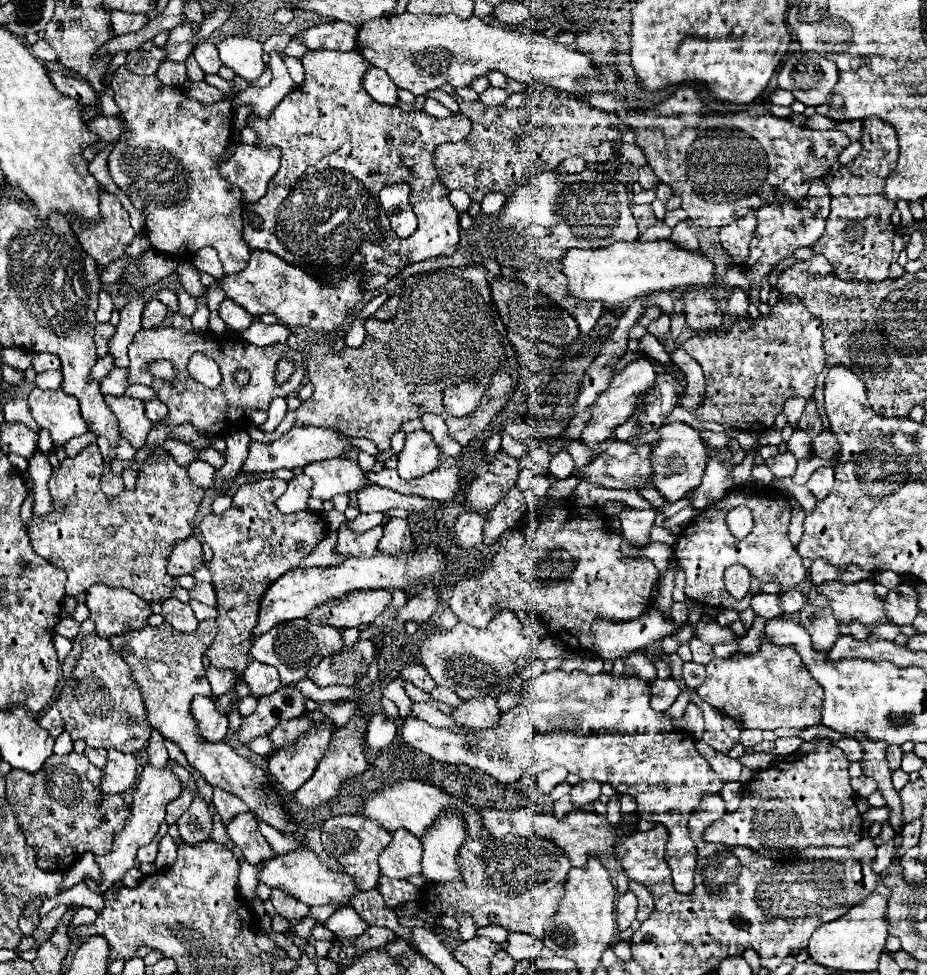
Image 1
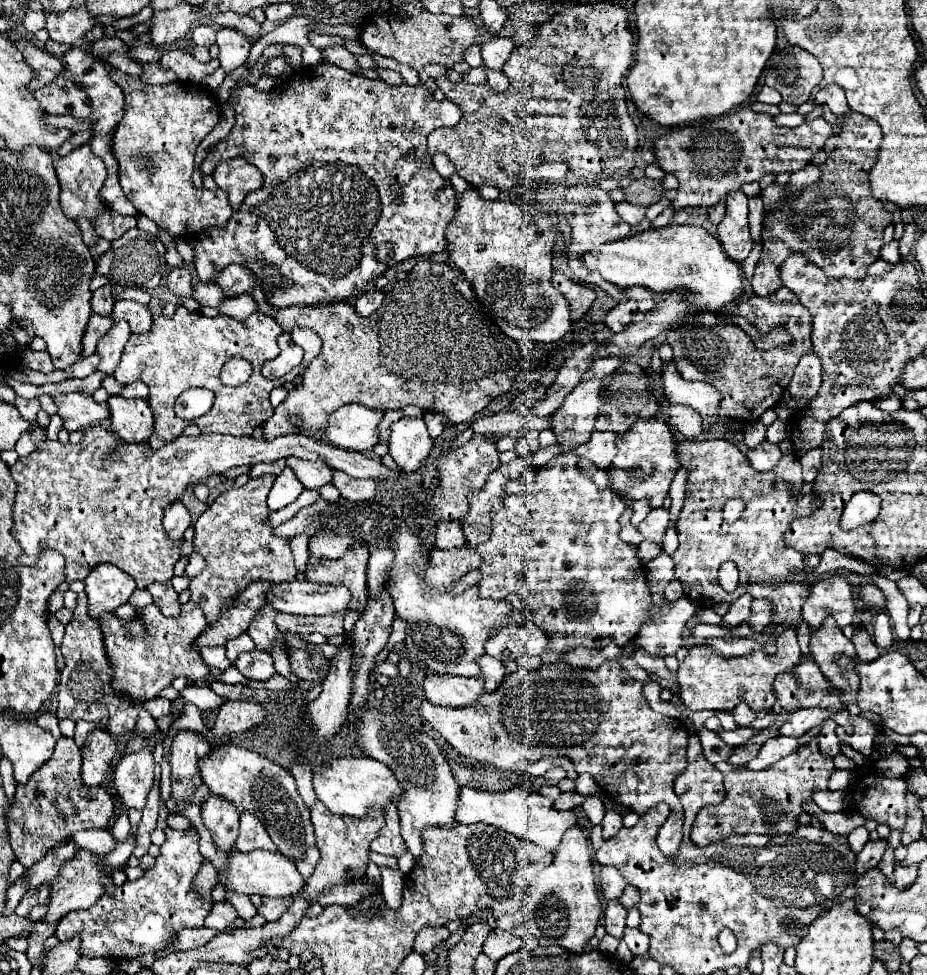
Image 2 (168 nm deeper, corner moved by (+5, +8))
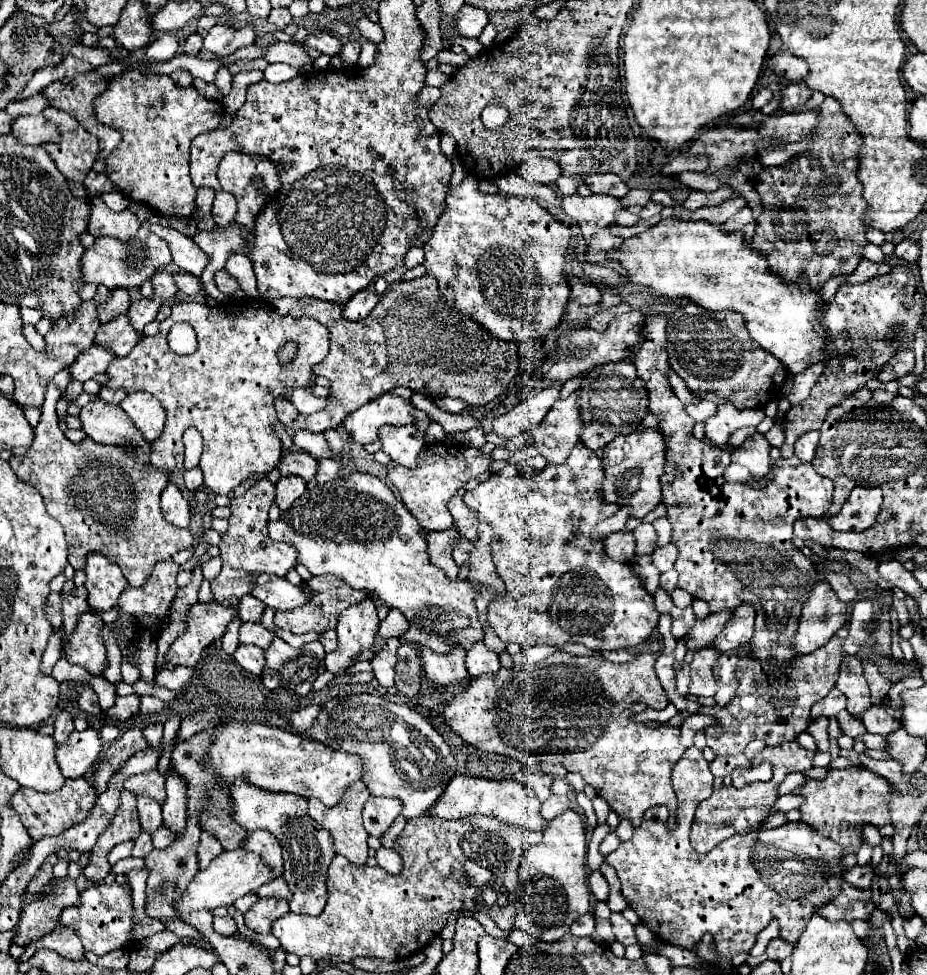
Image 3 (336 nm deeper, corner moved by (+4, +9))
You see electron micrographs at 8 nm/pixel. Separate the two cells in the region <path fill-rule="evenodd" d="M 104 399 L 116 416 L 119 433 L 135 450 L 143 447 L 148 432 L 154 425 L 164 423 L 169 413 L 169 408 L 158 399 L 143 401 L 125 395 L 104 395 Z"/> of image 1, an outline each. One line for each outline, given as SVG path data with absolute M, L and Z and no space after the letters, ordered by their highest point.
M104 395L105 402L112 410L118 422L121 436L128 440L129 444L139 450L143 447L154 424L145 415L145 401L135 398L127 398L125 395Z
M158 399L145 401L145 415L147 415L147 419L151 420L154 425L164 423L168 413L169 408L165 406L164 402L161 402Z

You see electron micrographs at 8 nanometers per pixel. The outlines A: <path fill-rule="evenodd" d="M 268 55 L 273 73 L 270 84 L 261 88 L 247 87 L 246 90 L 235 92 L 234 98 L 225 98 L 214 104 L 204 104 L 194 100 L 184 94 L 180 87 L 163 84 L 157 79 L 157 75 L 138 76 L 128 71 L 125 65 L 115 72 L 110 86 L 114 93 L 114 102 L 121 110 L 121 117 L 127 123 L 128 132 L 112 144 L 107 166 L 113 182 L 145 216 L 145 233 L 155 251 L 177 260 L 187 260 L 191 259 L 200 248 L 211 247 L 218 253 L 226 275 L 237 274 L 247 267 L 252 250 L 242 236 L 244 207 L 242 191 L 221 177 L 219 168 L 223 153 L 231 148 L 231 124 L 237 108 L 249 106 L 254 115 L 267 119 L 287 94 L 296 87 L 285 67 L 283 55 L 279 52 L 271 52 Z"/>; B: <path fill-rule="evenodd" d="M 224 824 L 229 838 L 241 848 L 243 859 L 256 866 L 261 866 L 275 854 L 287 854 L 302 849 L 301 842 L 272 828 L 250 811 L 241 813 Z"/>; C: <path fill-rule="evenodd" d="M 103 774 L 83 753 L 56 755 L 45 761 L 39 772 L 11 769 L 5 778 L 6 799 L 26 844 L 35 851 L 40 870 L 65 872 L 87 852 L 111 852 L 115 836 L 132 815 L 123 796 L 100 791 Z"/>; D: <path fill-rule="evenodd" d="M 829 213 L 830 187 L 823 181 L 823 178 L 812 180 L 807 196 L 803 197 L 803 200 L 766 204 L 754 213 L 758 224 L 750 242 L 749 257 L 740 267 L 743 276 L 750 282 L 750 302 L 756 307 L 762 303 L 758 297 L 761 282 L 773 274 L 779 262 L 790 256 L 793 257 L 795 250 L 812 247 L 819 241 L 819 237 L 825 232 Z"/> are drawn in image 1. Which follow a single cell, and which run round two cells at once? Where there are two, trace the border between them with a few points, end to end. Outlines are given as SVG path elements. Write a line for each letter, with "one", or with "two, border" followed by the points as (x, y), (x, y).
A: one
B: two, border (256, 817), (256, 828), (275, 853)
C: one
D: one

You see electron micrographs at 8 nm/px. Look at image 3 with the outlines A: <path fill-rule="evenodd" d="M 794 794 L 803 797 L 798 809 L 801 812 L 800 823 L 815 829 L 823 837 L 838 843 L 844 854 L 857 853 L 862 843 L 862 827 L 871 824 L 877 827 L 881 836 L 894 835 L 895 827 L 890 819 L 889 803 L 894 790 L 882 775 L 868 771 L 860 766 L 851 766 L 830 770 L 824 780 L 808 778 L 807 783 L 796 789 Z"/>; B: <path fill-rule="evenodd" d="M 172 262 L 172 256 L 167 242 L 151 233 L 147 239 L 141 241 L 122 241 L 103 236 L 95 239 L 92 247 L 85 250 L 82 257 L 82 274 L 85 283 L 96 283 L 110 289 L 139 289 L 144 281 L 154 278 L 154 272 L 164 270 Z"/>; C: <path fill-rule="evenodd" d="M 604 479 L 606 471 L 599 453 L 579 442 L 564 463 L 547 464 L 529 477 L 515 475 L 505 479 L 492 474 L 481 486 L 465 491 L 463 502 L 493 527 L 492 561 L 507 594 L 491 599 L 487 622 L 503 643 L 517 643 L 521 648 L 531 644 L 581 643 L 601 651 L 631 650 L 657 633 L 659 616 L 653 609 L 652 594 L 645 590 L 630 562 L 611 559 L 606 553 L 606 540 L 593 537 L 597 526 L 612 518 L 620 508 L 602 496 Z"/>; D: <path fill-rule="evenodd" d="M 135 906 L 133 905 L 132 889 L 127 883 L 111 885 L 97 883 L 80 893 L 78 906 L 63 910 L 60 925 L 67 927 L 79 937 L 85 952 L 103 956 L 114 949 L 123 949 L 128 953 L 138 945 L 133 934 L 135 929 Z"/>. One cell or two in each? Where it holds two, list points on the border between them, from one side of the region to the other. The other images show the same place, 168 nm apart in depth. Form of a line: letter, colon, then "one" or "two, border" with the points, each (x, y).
A: one
B: one
C: one
D: one

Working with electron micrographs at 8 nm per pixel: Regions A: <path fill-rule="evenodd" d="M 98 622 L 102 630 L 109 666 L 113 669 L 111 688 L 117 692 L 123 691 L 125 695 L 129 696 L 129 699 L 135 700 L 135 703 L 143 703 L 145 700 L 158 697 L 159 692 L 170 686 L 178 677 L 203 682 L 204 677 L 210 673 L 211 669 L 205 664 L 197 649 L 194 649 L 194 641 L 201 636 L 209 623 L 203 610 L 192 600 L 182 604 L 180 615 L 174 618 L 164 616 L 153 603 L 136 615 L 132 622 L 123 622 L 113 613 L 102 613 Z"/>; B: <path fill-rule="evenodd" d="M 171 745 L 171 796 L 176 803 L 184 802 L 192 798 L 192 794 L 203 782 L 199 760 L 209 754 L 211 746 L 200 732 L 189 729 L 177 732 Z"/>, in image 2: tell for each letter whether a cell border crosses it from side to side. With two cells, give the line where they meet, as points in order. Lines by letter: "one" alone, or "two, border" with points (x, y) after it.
A: one
B: one

